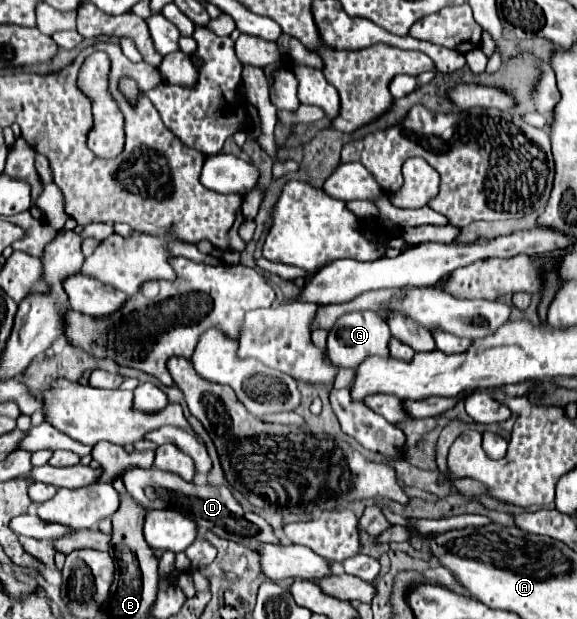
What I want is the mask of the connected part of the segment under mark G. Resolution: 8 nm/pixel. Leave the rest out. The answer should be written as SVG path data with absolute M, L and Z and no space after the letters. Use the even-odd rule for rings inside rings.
M365 310L365 312L351 312L341 316L335 326L329 330L329 338L327 338L327 352L329 358L335 366L339 368L357 368L367 356L389 356L387 350L387 342L389 342L391 334L389 334L389 326L387 322L383 322L383 318L377 312Z

